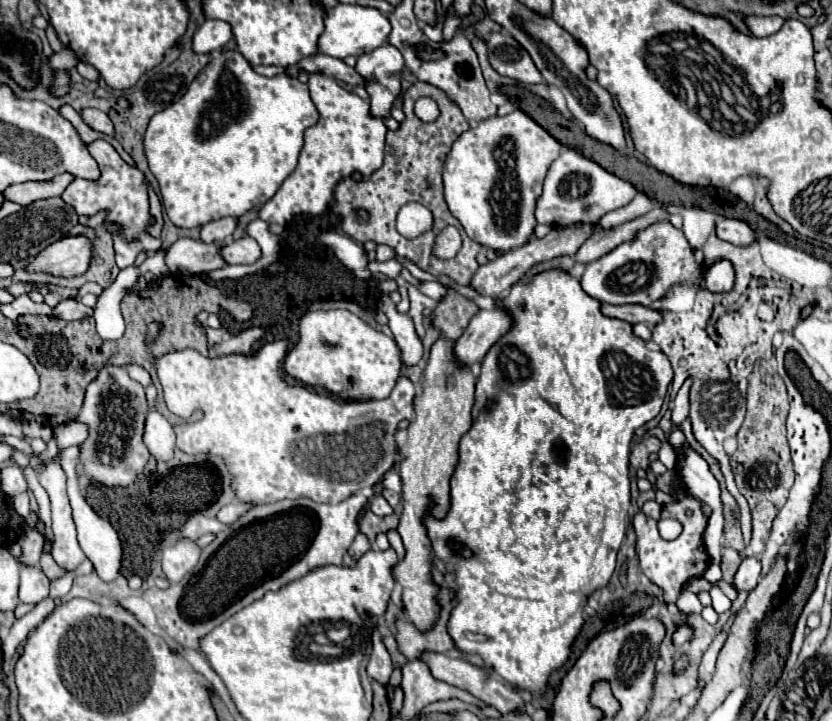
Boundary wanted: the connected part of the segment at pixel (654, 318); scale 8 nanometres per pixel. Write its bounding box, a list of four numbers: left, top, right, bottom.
[602,303,662,327]

